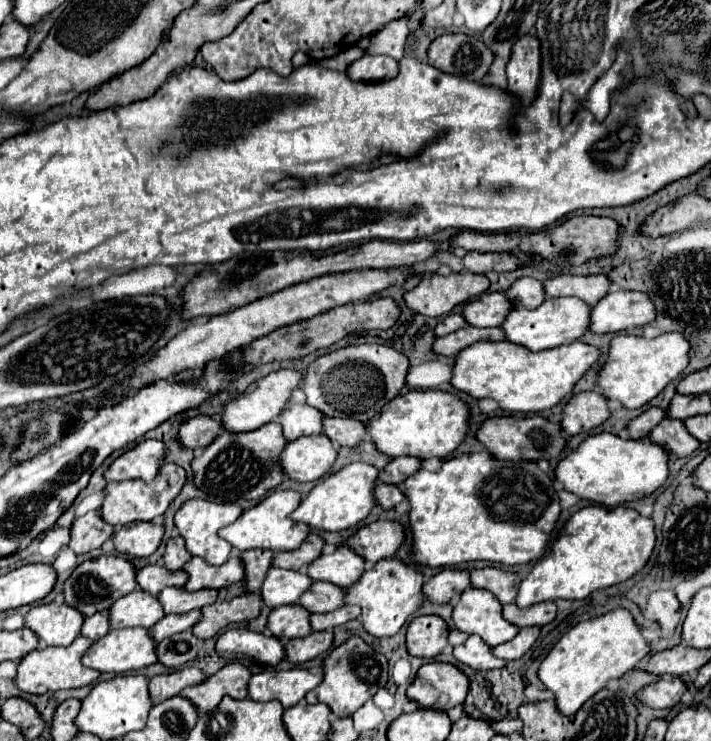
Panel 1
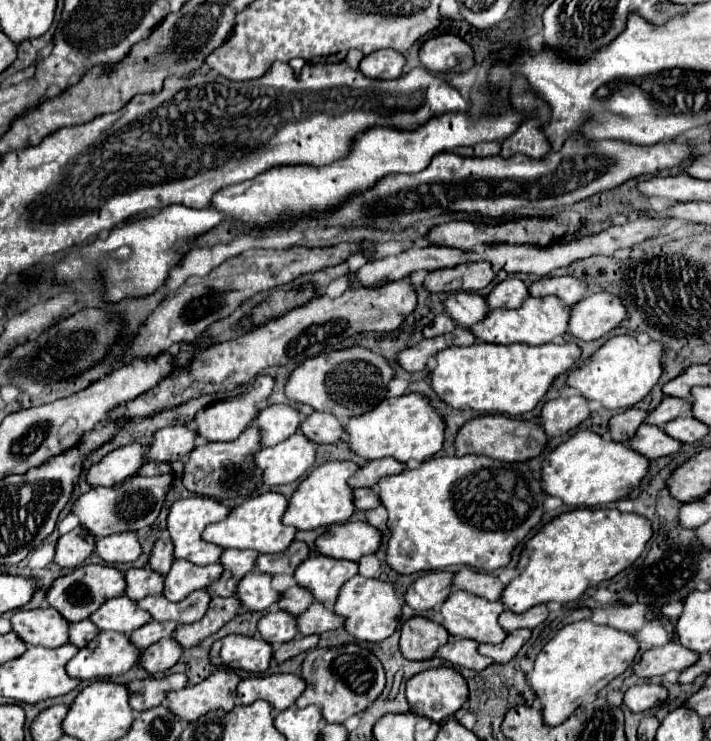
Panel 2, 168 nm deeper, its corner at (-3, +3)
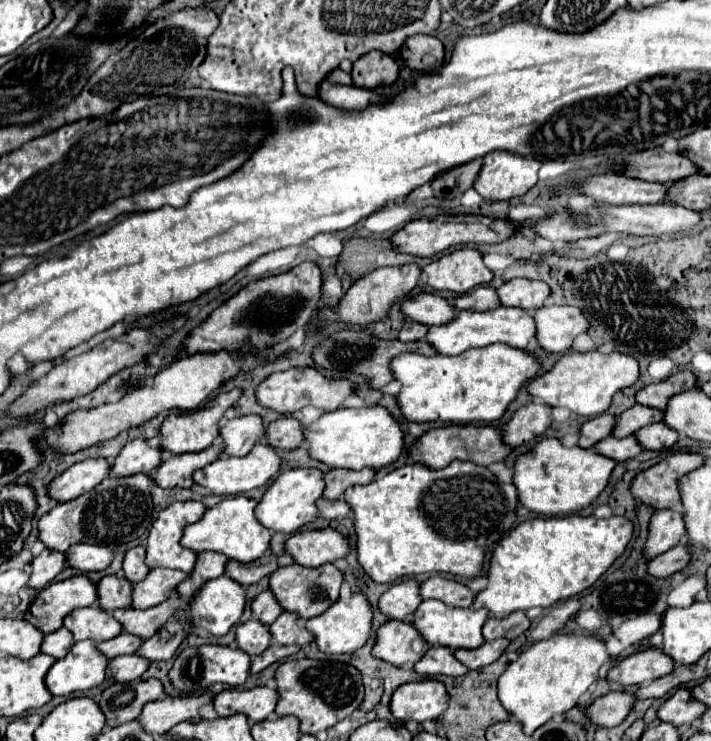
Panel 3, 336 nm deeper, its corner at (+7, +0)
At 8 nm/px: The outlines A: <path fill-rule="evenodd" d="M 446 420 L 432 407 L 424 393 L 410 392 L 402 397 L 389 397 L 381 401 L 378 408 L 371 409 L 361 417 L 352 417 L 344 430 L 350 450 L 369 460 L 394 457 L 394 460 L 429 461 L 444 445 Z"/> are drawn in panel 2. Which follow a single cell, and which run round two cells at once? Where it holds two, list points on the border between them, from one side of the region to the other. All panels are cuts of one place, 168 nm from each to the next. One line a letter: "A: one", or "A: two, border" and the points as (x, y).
A: one

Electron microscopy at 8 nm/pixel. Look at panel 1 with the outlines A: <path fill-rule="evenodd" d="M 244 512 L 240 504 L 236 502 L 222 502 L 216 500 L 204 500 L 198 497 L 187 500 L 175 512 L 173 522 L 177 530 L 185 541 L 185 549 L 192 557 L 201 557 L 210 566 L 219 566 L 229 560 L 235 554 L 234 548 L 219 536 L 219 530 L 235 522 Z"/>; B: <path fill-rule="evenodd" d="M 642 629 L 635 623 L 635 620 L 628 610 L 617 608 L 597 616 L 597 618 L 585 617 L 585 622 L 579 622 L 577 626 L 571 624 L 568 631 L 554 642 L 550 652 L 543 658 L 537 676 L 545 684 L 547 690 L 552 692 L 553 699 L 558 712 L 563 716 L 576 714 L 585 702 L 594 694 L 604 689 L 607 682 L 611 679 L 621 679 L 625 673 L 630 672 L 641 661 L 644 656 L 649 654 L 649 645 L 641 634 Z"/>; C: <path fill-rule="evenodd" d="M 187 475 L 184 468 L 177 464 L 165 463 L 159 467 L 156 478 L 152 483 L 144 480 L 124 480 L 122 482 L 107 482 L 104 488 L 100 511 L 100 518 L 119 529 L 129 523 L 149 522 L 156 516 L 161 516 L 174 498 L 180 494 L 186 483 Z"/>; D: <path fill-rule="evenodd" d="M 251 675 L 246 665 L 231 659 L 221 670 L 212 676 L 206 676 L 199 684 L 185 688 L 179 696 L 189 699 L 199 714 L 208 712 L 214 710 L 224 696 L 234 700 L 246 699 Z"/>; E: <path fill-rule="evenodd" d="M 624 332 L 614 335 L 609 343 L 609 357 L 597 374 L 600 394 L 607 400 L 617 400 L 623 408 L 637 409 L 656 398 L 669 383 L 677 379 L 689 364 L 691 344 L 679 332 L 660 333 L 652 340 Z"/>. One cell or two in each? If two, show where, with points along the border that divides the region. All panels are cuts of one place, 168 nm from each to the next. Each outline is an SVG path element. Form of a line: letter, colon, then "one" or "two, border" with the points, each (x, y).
A: one
B: one
C: one
D: one
E: one

